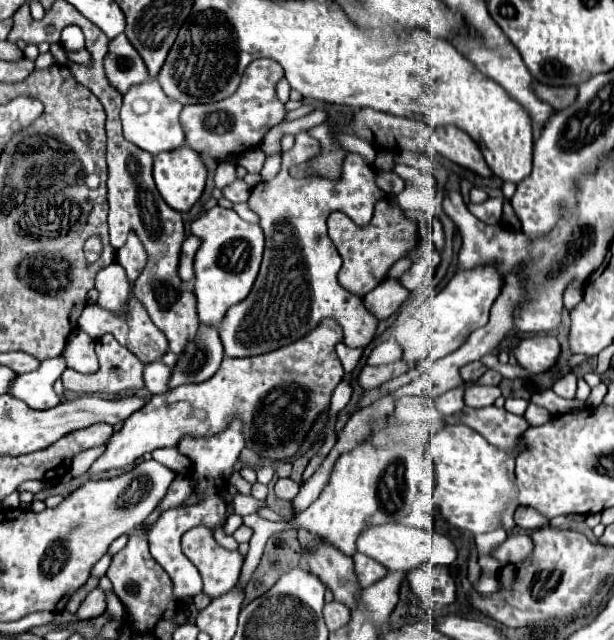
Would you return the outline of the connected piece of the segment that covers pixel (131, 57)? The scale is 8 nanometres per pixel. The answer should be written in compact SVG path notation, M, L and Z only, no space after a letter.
M123 33L109 41L109 51L103 65L109 85L113 85L119 93L125 93L131 85L139 85L149 79L143 59Z

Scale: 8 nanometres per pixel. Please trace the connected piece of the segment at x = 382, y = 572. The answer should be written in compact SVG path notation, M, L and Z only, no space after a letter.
M363 553L353 555L353 565L355 565L355 573L357 573L357 583L361 589L373 585L375 581L379 581L381 577L387 575L387 569L381 563L373 561L371 557L367 557Z

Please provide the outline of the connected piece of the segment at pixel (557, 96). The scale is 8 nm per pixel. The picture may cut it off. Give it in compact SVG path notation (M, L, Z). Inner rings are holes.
M533 83L533 87L535 95L539 95L539 99L549 103L557 111L569 107L577 97L577 87L547 87L545 83Z

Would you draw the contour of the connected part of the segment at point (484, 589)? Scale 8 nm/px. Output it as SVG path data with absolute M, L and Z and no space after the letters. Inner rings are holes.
M484 571L481 572L478 583L475 585L475 589L479 593L491 594L495 593L498 589L498 581L495 576L492 576Z

